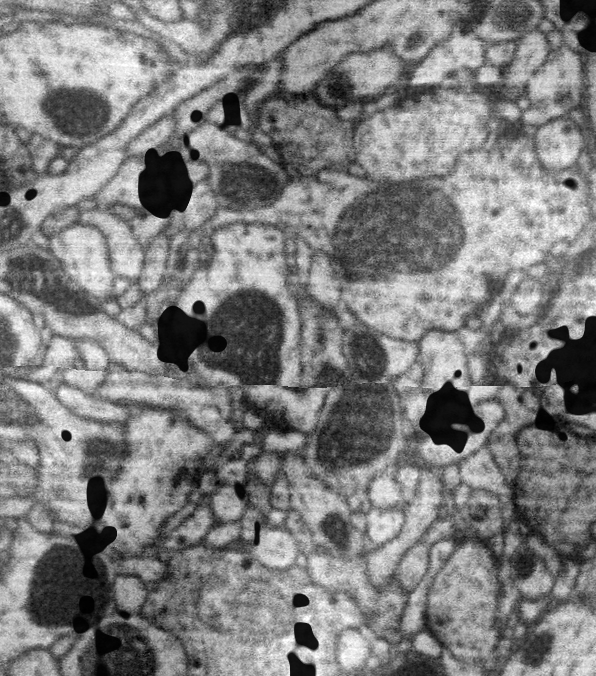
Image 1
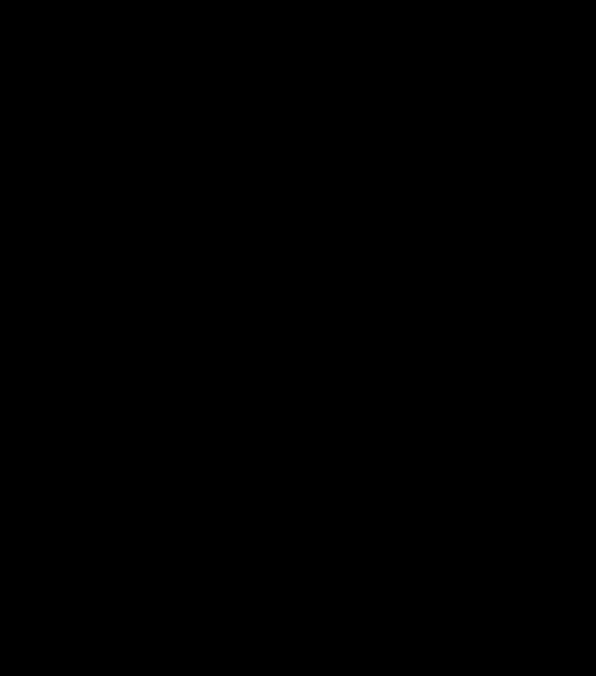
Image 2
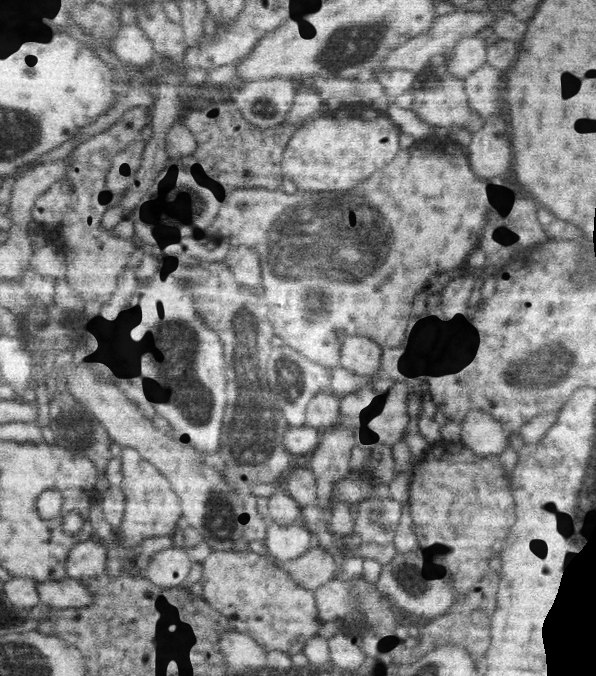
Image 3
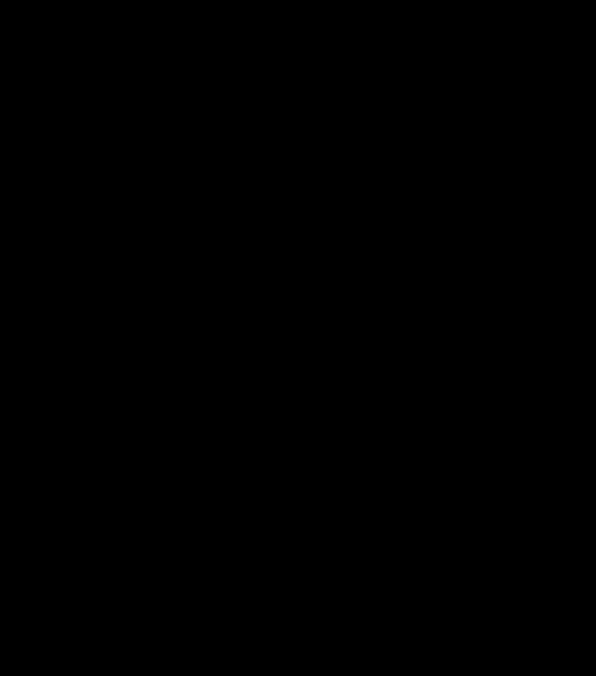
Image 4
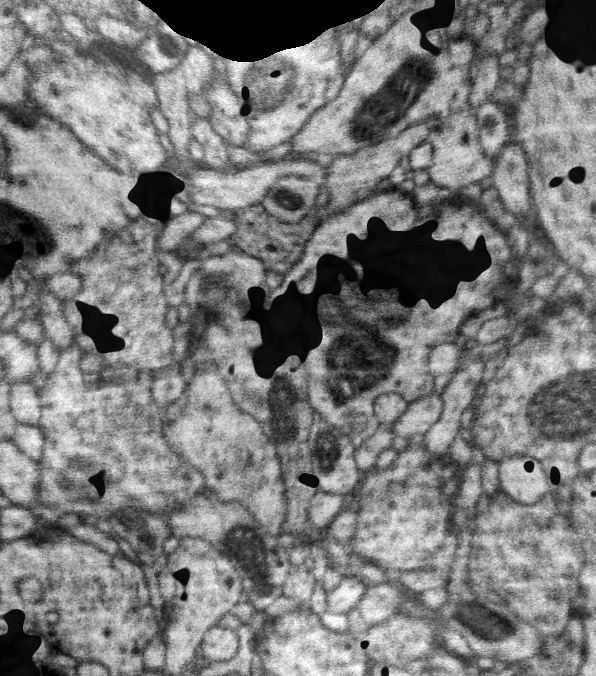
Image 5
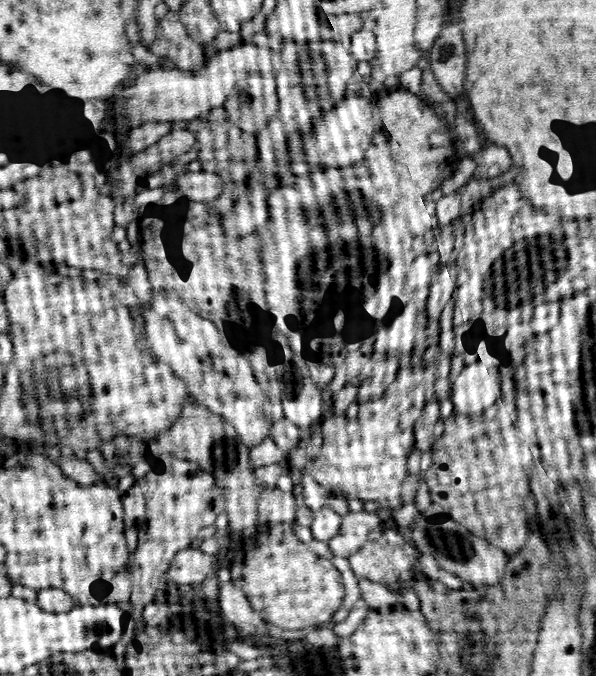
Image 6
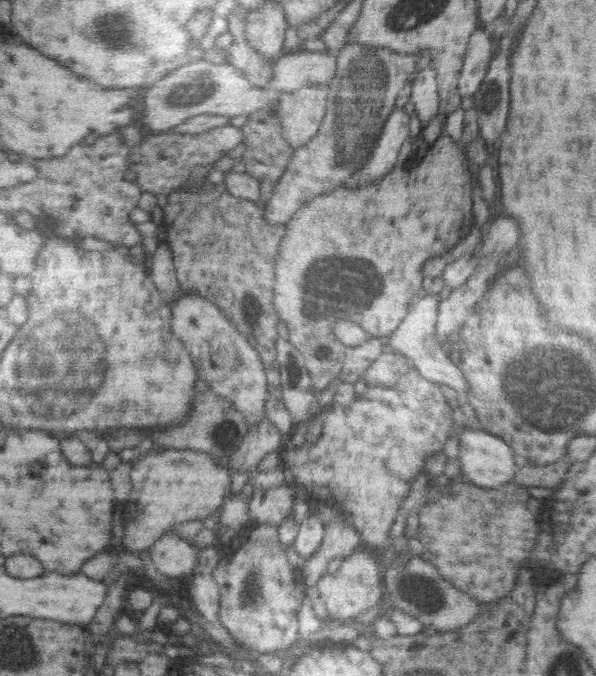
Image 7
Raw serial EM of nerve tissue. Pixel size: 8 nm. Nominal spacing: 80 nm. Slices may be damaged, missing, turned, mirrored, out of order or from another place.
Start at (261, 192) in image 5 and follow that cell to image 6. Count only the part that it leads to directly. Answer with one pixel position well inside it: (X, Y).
(156, 97)

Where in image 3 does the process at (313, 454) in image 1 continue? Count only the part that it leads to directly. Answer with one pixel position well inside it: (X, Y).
(252, 446)

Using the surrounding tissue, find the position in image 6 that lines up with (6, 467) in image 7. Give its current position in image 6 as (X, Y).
(19, 499)

